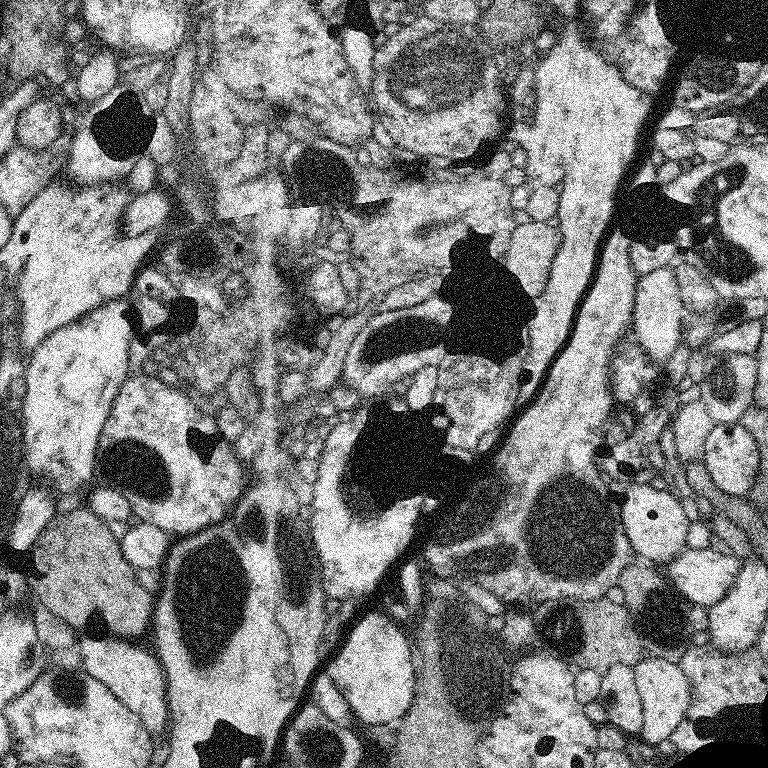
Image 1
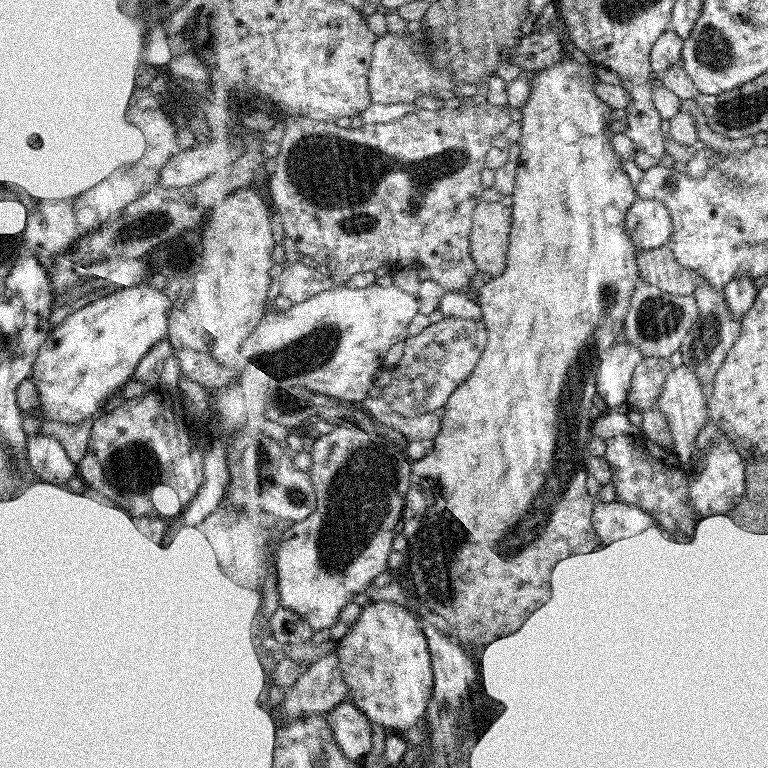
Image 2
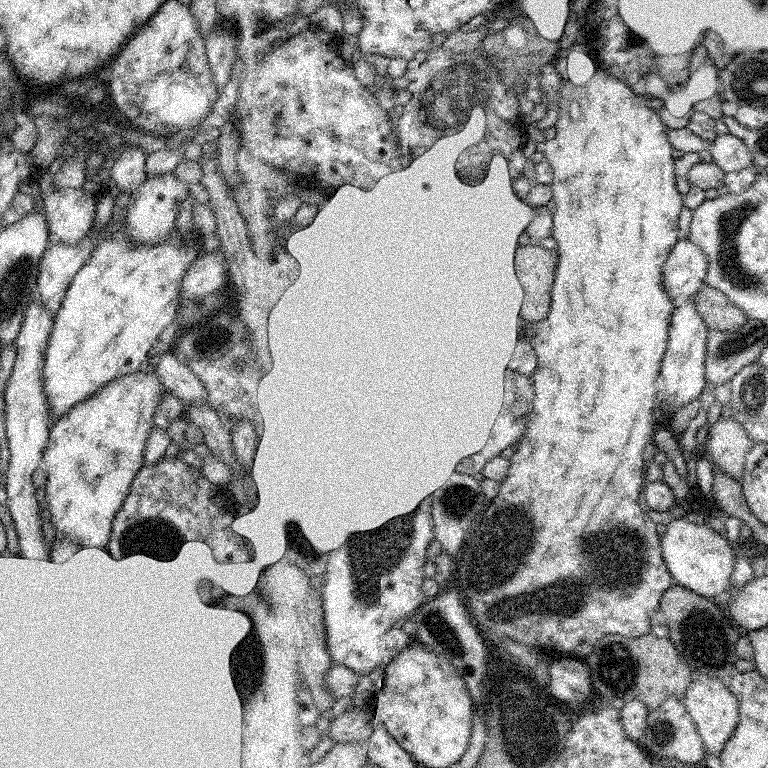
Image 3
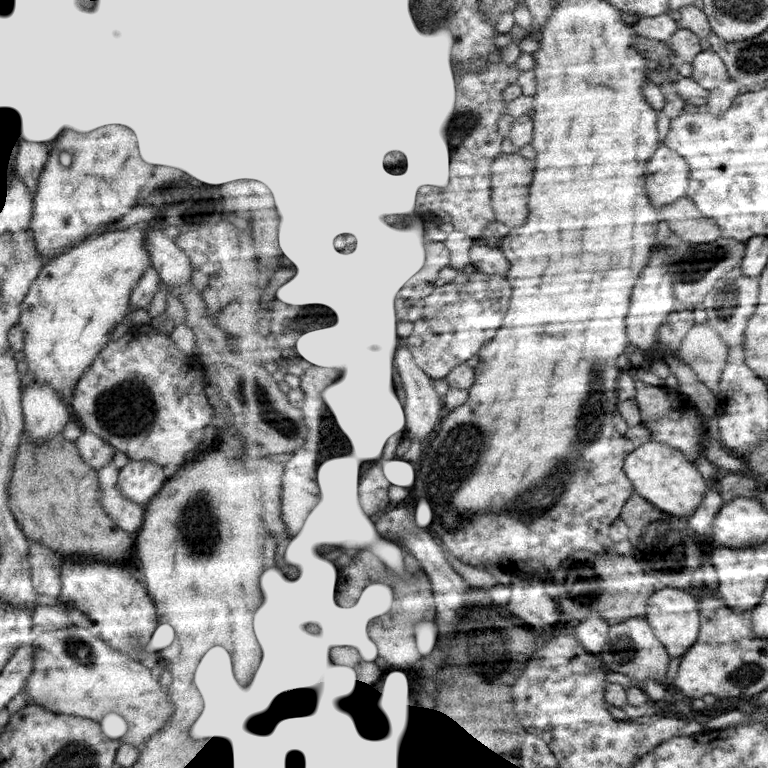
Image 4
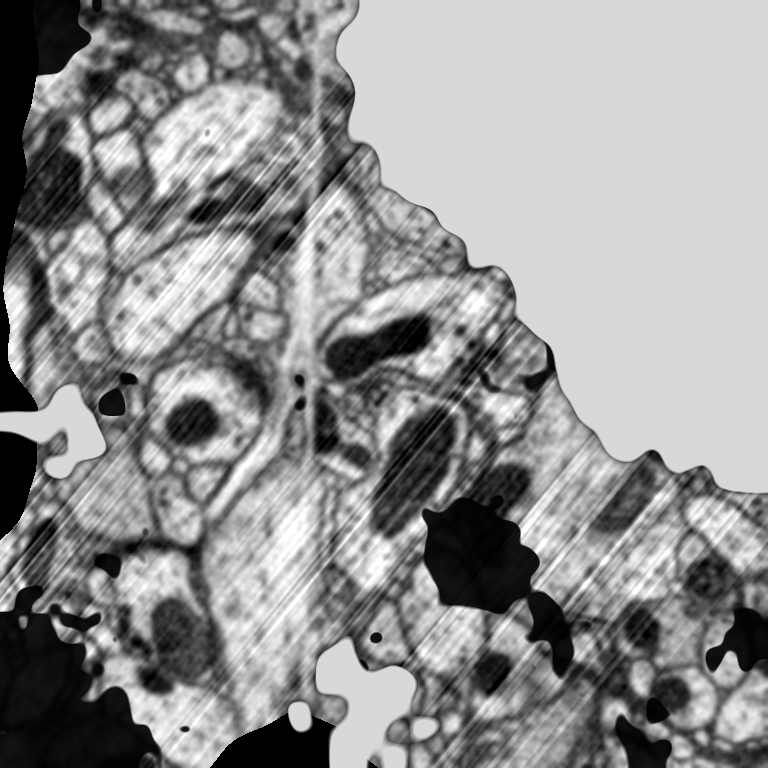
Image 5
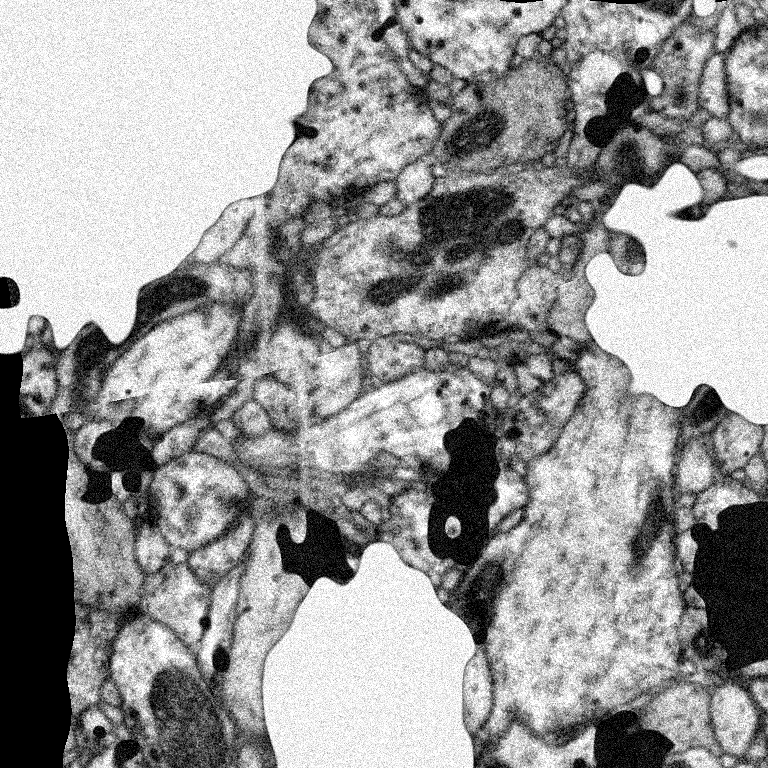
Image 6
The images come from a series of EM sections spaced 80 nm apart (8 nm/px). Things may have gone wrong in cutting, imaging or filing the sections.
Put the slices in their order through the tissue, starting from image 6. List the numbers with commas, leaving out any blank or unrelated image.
6, 5, 2, 4, 3, 1

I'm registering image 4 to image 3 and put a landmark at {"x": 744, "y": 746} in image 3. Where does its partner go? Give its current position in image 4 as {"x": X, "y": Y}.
{"x": 703, "y": 663}

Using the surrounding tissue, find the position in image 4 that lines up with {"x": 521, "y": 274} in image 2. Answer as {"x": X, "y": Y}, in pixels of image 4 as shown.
{"x": 546, "y": 223}

